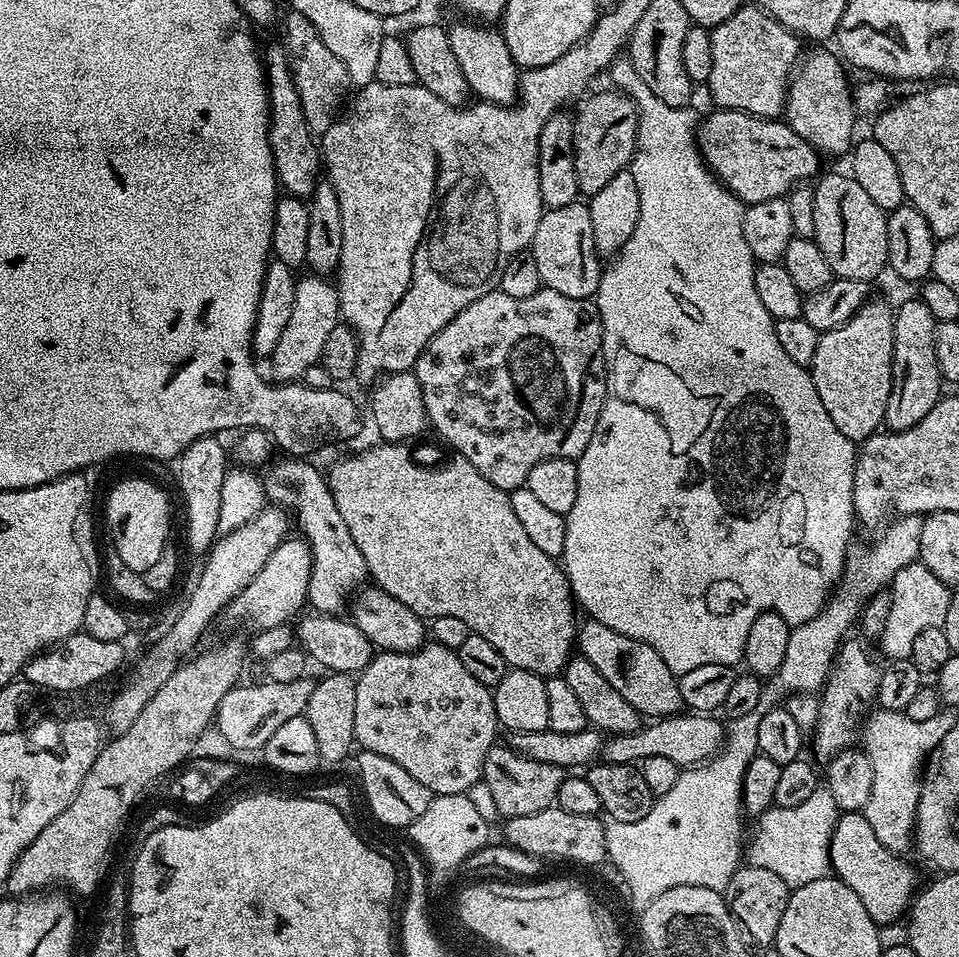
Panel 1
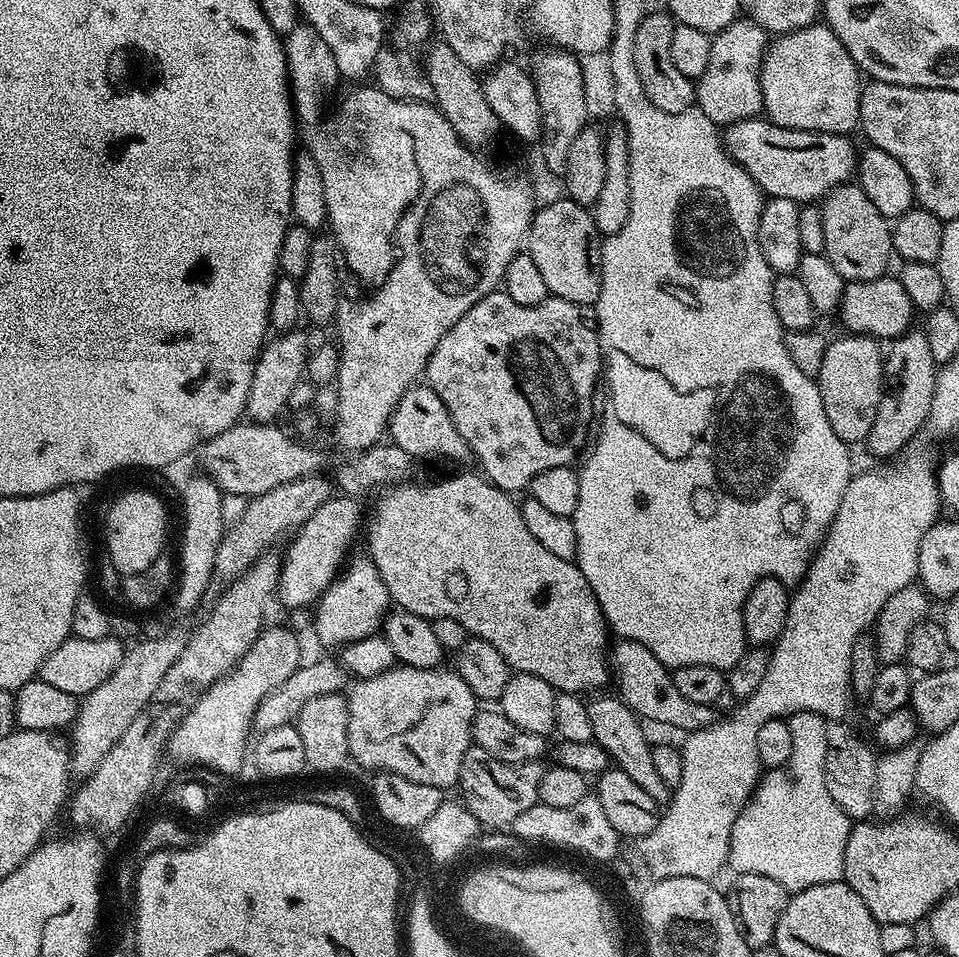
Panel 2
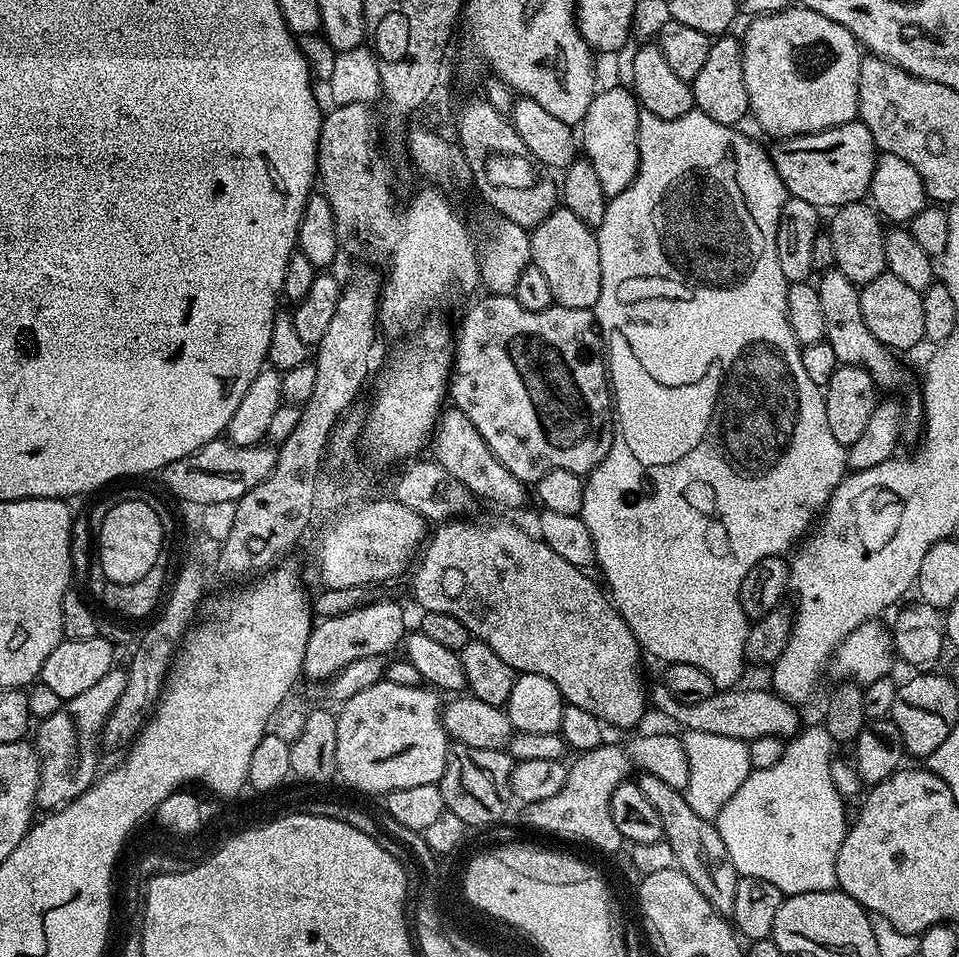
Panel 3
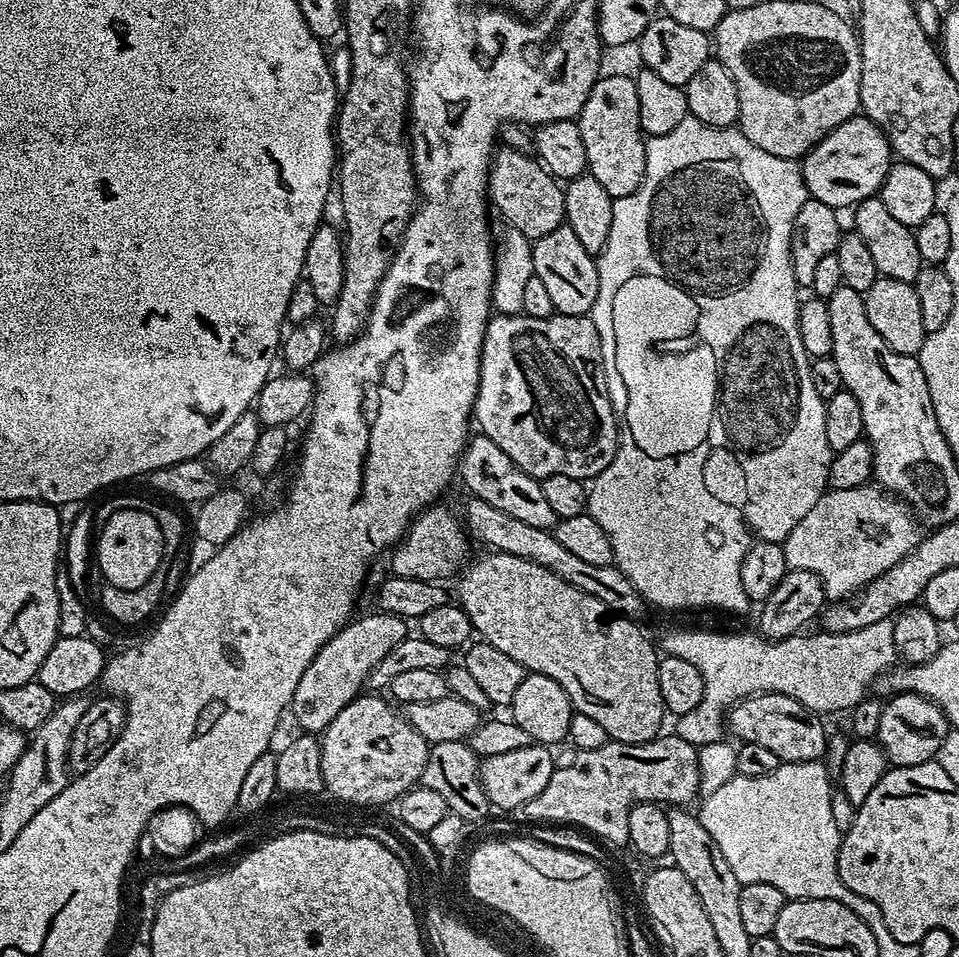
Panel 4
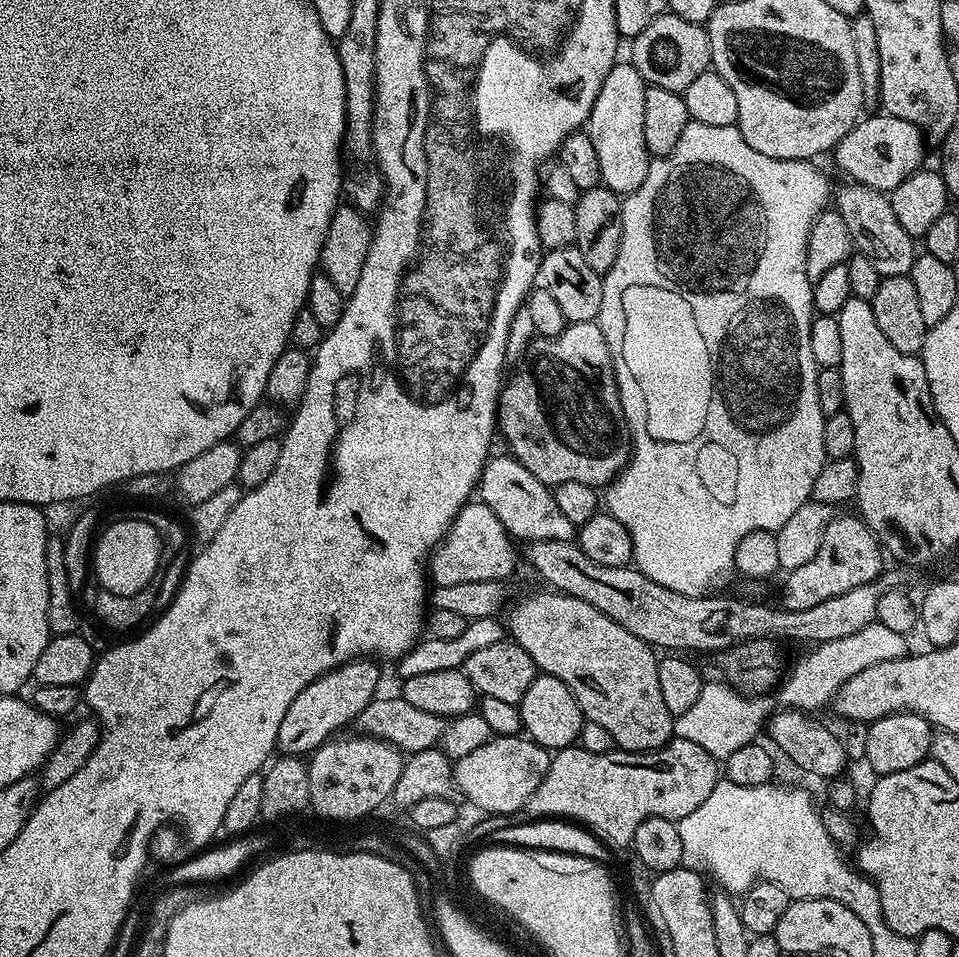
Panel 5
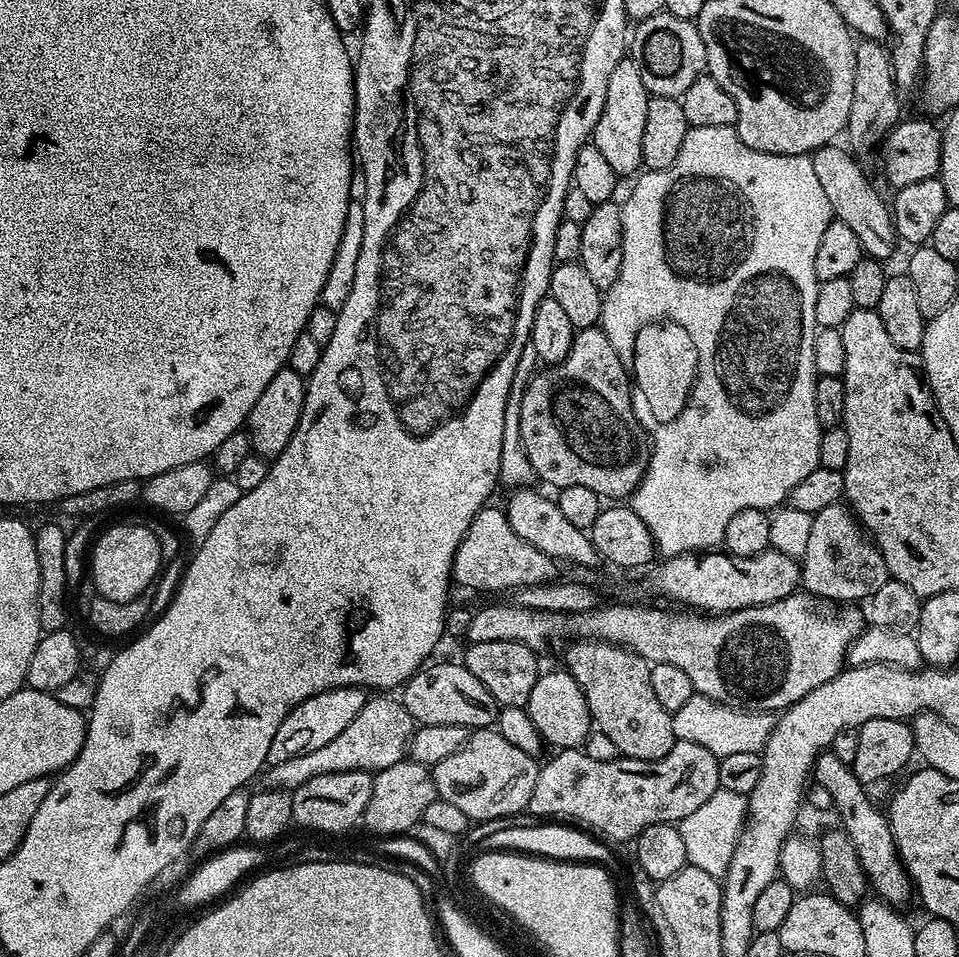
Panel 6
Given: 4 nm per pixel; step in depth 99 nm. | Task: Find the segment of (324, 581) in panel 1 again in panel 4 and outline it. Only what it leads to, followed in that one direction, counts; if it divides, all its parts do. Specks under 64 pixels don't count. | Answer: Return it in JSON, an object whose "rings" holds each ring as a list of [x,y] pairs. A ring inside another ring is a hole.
{"rings":[[[373,611],[373,616],[360,616],[348,621],[342,630],[318,650],[314,662],[306,666],[306,674],[298,681],[298,690],[294,690],[294,698],[290,705],[290,716],[296,719],[296,724],[308,734],[323,733],[338,713],[361,695],[366,678],[398,642],[402,642],[410,634],[409,621],[390,613]]]}

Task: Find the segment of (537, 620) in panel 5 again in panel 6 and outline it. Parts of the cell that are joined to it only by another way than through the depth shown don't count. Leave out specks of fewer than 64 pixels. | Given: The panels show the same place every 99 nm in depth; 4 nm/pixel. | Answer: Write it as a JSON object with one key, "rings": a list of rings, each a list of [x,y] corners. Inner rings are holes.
{"rings":[[[577,639],[569,643],[567,648],[563,667],[572,675],[574,682],[582,686],[582,694],[586,694],[586,706],[590,706],[595,731],[606,734],[613,740],[620,756],[629,756],[631,760],[666,758],[677,739],[672,725],[672,713],[659,704],[658,697],[654,694],[654,686],[650,682],[652,665],[637,652],[621,648],[619,644],[608,644],[605,640]]]}

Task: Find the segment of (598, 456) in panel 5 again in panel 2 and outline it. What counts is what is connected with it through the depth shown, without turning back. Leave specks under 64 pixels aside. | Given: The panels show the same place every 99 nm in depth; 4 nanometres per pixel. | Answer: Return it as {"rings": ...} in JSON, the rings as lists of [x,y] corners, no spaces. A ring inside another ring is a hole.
{"rings":[[[497,290],[470,306],[470,310],[466,310],[466,314],[462,314],[462,318],[458,318],[458,322],[454,322],[450,330],[446,330],[442,342],[438,342],[434,354],[428,360],[426,383],[436,391],[438,398],[442,398],[446,410],[450,410],[450,418],[458,434],[462,434],[462,438],[468,443],[469,453],[474,460],[476,456],[477,462],[480,463],[479,471],[495,488],[509,494],[517,494],[516,492],[522,491],[523,488],[525,491],[532,480],[542,474],[542,470],[554,470],[554,466],[568,466],[564,460],[568,462],[569,456],[576,451],[577,444],[580,444],[584,437],[585,424],[588,423],[589,396],[592,392],[592,382],[596,378],[596,354],[599,351],[600,334],[591,307],[555,298],[543,300],[538,306],[518,306],[518,302],[511,300],[505,292]]]}

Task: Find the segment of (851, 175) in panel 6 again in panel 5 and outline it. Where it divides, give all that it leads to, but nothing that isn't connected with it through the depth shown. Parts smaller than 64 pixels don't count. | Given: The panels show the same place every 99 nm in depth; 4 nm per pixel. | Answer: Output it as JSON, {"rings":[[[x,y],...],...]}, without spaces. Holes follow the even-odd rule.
{"rings":[[[844,182],[837,192],[835,189],[834,211],[842,214],[842,219],[846,221],[855,251],[870,258],[870,262],[874,262],[874,270],[878,270],[882,278],[911,273],[912,263],[918,255],[918,244],[910,234],[906,234],[906,230],[902,230],[898,217],[894,215],[892,201],[885,193],[865,184]]]}

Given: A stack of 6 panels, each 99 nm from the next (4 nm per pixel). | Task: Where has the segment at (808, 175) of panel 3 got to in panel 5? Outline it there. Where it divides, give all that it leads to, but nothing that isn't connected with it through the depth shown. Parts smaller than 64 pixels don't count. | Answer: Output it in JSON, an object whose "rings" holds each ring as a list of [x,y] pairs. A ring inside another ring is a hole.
{"rings":[[[865,115],[842,138],[834,149],[840,172],[851,183],[865,184],[874,190],[890,194],[910,174],[921,171],[926,138],[920,128],[897,116]]]}

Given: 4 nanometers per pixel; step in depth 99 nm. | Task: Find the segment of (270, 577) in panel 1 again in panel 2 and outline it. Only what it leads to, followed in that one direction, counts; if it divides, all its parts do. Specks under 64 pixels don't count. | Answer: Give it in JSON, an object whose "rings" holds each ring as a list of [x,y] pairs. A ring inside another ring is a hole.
{"rings":[[[347,494],[333,495],[331,500],[322,502],[322,506],[318,506],[318,510],[314,510],[314,514],[310,514],[310,518],[303,526],[297,528],[291,537],[292,545],[285,551],[282,556],[280,565],[280,586],[278,589],[278,600],[285,604],[285,609],[307,608],[315,605],[320,595],[331,586],[333,580],[340,574],[342,565],[345,563],[348,547],[356,540],[356,535],[361,535],[362,520],[360,524],[360,503],[359,499],[353,498]]]}

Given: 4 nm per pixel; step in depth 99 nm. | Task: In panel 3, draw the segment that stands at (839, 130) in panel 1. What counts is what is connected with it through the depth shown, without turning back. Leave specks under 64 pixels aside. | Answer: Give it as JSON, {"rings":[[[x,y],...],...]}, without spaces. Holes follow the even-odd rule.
{"rings":[[[789,6],[783,12],[775,12],[769,16],[758,16],[747,21],[748,29],[740,40],[740,57],[742,58],[742,74],[746,82],[746,94],[748,95],[748,111],[751,119],[756,119],[756,124],[768,136],[776,136],[777,141],[788,140],[791,136],[812,136],[815,132],[825,132],[827,128],[837,128],[843,124],[848,124],[851,120],[857,119],[860,107],[858,106],[858,74],[860,73],[860,62],[862,59],[862,49],[857,44],[856,39],[838,22],[830,22],[830,18],[825,18],[809,8],[799,6]]]}

